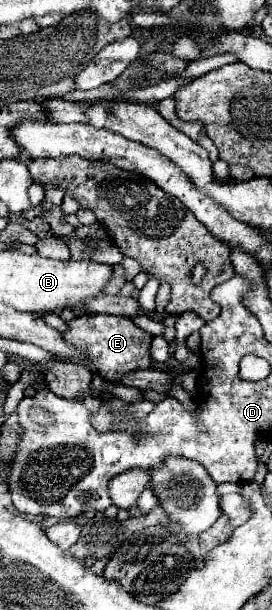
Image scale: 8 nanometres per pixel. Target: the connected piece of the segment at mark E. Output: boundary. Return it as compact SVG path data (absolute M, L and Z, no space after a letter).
M84 314L76 316L74 320L66 322L66 332L62 338L84 350L92 364L96 366L96 372L102 374L108 382L118 382L124 374L132 370L147 369L151 365L150 346L153 336L140 330L132 324L130 318L124 316L110 316L110 314Z

